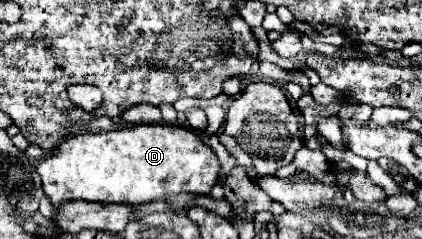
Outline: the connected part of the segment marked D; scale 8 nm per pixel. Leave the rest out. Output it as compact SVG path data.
M135 125L107 133L79 133L65 139L59 149L37 163L37 173L43 181L43 191L53 205L61 201L97 201L97 203L149 203L179 193L209 193L219 183L221 163L215 151L201 141L201 135L183 125Z

